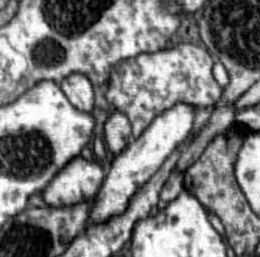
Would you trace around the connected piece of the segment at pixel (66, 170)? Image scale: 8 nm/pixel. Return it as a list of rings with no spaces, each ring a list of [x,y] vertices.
[[[72,158],[42,190],[42,200],[50,206],[72,206],[82,200],[92,202],[104,180],[104,170],[94,160]]]

